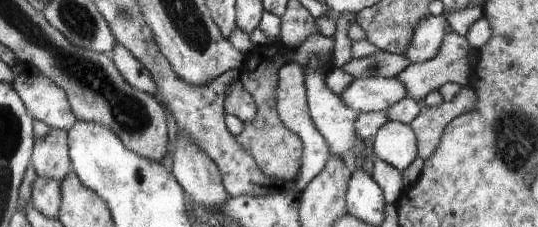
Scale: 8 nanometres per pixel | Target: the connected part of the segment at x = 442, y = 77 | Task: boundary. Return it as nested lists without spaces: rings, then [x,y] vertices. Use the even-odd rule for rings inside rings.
[[[454,30],[447,31],[443,37],[443,43],[439,47],[439,55],[435,55],[434,59],[424,63],[410,64],[401,73],[395,75],[395,79],[405,85],[408,97],[415,102],[425,100],[425,97],[431,91],[438,91],[445,83],[456,82],[461,86],[465,86],[471,81],[472,75],[472,69],[467,57],[470,49],[466,37],[458,35]]]

